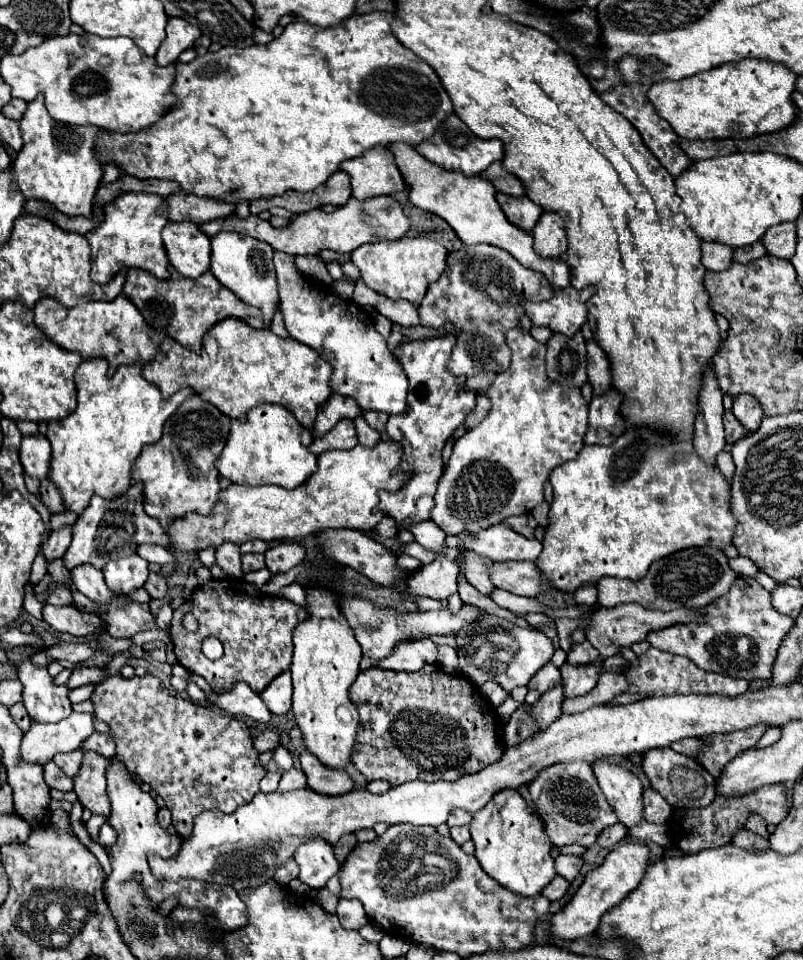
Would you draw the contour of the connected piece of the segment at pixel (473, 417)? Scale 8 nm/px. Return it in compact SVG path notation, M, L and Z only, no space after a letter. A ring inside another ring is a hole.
M479 392L477 394L477 406L469 412L469 416L467 416L467 420L465 420L465 424L469 426L469 428L473 428L473 426L477 426L487 414L489 414L489 408L491 408L491 402L489 402L489 398L485 396L485 392Z

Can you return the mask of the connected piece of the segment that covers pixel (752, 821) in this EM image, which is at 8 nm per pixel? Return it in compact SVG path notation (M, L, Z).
M751 814L751 818L747 820L747 824L745 824L745 828L747 830L751 830L751 832L755 832L757 836L761 836L761 838L769 838L769 832L767 832L767 824L765 824L765 820L761 818L761 816L757 816L757 814Z

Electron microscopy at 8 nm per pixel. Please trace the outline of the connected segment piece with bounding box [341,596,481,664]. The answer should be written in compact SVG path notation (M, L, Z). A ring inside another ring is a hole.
M351 596L341 598L341 608L343 608L343 614L349 620L353 632L355 632L357 642L363 648L363 654L369 656L373 664L383 660L399 642L421 638L421 636L457 634L463 626L471 624L481 614L481 610L477 606L471 606L471 604L463 604L457 614L451 614L447 608L443 608L439 612L423 612L423 614L397 614L397 612L391 612L387 608L379 608L379 606L371 604L369 600L351 598Z

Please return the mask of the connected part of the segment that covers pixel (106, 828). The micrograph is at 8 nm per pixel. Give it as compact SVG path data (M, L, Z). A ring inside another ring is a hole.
M103 824L103 828L101 828L101 834L99 834L99 840L97 840L97 844L101 844L101 846L113 846L115 844L115 840L117 840L117 832L113 830L113 826L111 824Z

